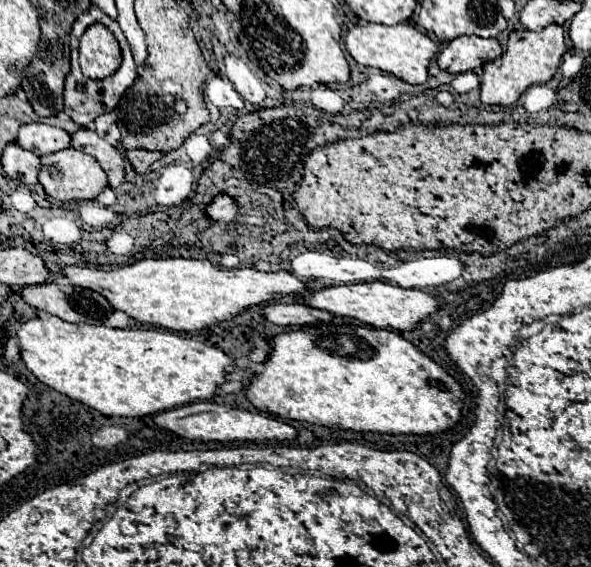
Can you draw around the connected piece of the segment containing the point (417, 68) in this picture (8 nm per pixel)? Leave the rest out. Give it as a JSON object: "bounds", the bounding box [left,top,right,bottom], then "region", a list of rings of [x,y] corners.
{"bounds":[345,23,437,85],"region":[[[379,23],[355,25],[353,29],[349,29],[345,37],[345,47],[357,63],[387,71],[411,85],[419,85],[427,81],[429,61],[437,53],[437,43],[409,23],[397,23],[391,27]]]}

